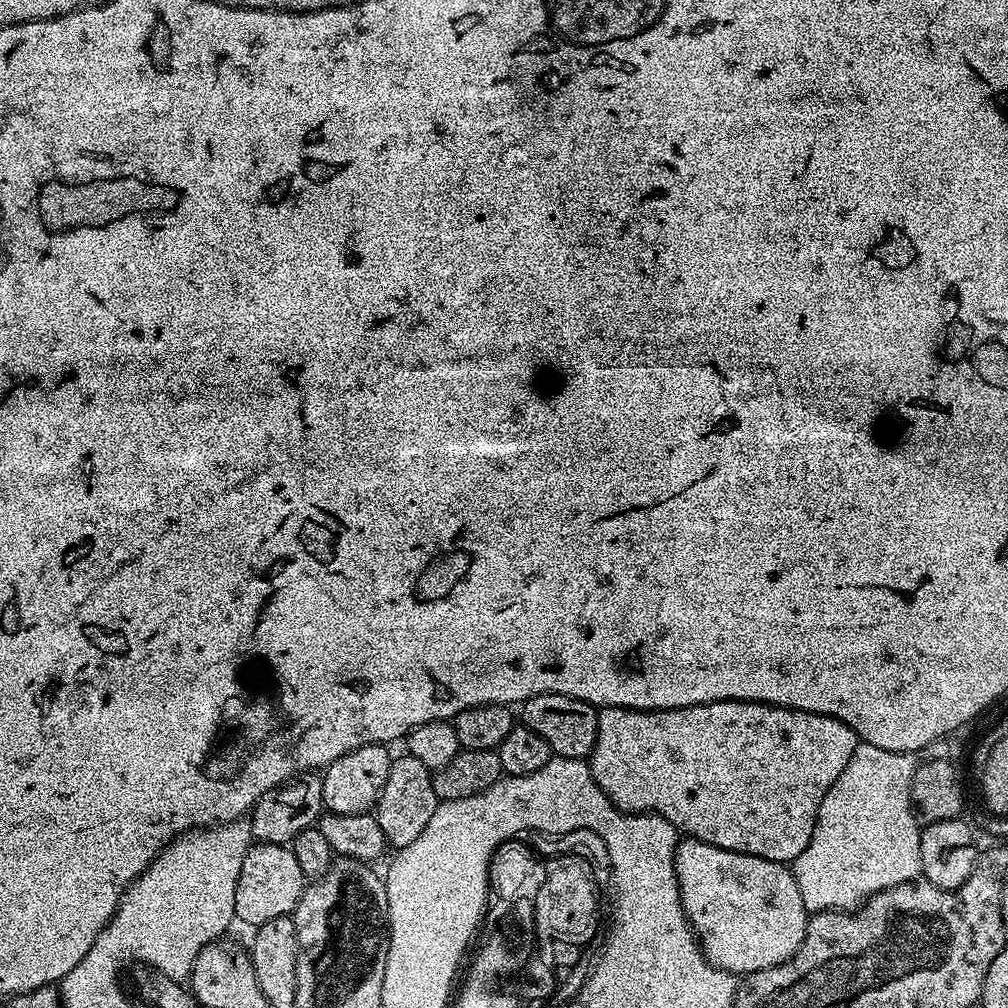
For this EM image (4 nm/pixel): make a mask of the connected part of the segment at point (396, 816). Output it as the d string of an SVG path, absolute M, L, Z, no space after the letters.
M401 754L393 759L390 774L386 778L386 786L382 786L374 809L378 826L382 826L382 834L386 834L393 849L399 850L410 846L410 842L414 842L414 838L418 838L418 834L422 834L422 830L426 830L426 825L430 823L438 803L432 777L433 773L426 766L422 766L418 758Z

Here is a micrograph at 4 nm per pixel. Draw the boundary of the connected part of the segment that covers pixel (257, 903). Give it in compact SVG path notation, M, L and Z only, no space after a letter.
M253 843L246 854L246 862L242 862L242 874L238 874L238 891L234 893L234 910L239 923L259 926L270 922L270 918L291 916L298 906L306 887L306 877L302 866L298 866L298 858L294 858L291 847L283 844Z

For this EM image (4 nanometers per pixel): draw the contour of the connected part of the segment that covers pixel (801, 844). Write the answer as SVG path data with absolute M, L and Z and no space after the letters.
M719 700L702 706L675 708L661 712L639 712L629 708L605 708L598 718L598 738L592 747L590 767L594 774L594 782L610 798L610 802L621 812L651 812L666 818L677 833L685 837L701 840L707 844L718 846L722 850L734 850L754 854L758 858L773 860L779 864L788 864L806 850L810 838L814 834L814 826L818 818L818 806L822 806L822 798L826 798L826 790L834 786L838 774L846 770L846 762L850 762L850 754L854 754L858 737L850 726L843 724L833 716L820 716L817 712L803 712L793 708L782 708L779 704L755 704L752 700Z

